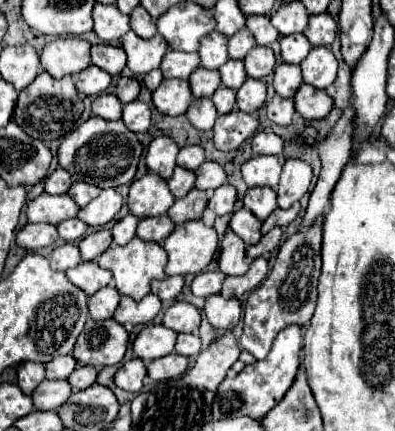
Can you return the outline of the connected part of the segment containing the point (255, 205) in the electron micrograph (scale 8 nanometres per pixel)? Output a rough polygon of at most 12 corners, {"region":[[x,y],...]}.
{"region":[[250,187],[244,195],[258,219],[278,205],[272,187]]}

